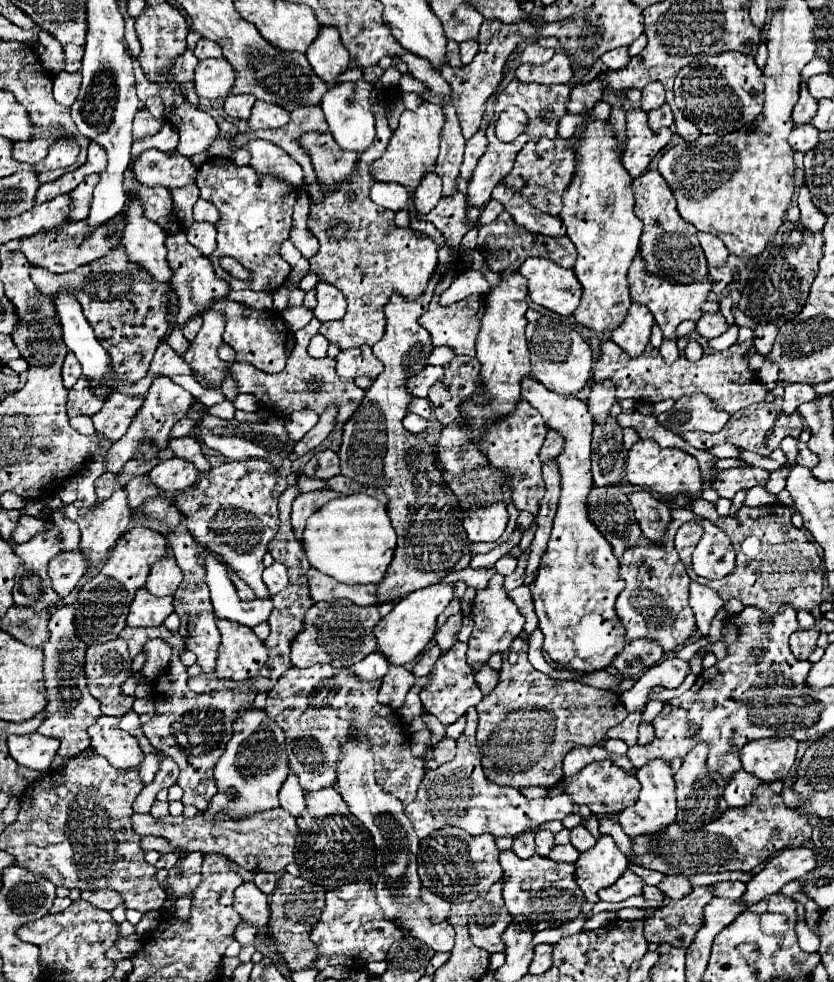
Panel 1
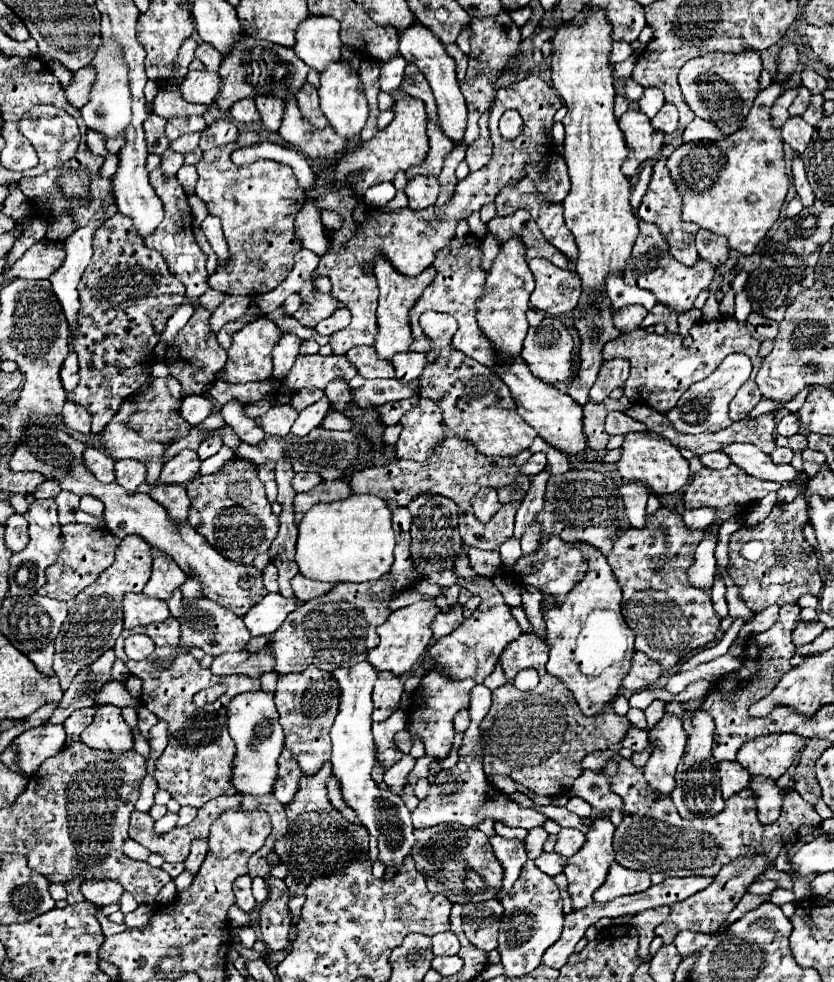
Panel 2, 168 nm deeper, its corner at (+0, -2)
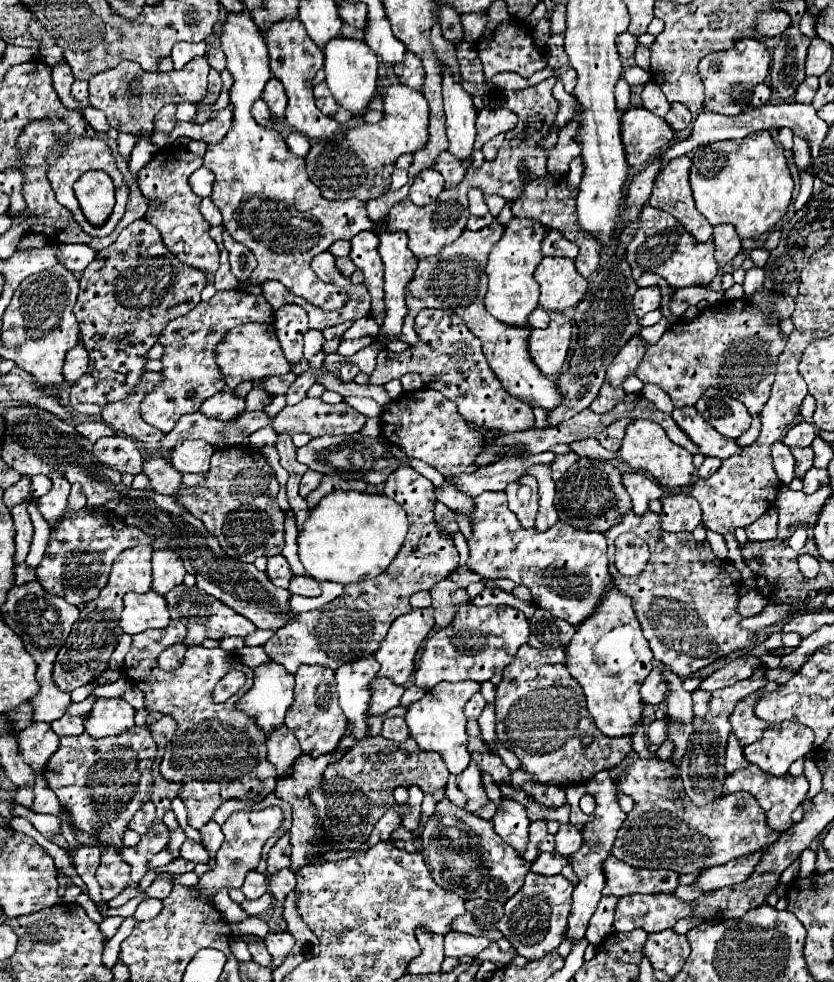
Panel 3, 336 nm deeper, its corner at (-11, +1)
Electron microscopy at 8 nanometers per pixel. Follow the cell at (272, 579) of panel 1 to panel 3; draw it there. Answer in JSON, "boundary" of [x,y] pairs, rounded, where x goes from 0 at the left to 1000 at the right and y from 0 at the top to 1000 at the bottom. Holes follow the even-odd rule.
{"boundary":[[[338,564],[321,568],[319,587],[326,591],[326,595],[331,595],[336,599],[345,599],[345,591],[350,589],[350,582],[348,582],[348,576]]]}

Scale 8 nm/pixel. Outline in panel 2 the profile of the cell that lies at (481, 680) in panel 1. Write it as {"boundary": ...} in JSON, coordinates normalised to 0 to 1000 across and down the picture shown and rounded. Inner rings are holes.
{"boundary":[[[570,698],[567,706],[565,706],[565,718],[562,718],[565,738],[555,746],[555,759],[550,761],[550,775],[548,775],[546,781],[529,783],[522,789],[522,797],[517,799],[514,810],[510,814],[505,814],[500,824],[493,828],[498,844],[512,844],[512,842],[522,842],[526,838],[553,838],[555,842],[570,844],[582,834],[603,836],[608,842],[625,842],[625,844],[632,844],[632,846],[653,840],[656,832],[649,826],[644,826],[639,822],[625,822],[610,810],[594,803],[591,797],[579,787],[579,769],[577,769],[577,757],[574,757],[574,736],[584,728],[589,717],[589,702],[584,702],[582,698]]]}

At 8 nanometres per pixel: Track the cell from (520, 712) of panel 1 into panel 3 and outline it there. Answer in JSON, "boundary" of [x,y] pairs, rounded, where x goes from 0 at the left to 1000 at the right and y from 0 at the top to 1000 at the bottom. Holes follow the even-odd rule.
{"boundary":[[[633,656],[624,660],[619,672],[614,672],[609,680],[604,680],[602,692],[595,699],[595,749],[600,756],[607,756],[607,760],[626,776],[626,782],[631,782],[631,786],[638,786],[643,794],[647,794],[650,798],[652,796],[671,798],[674,802],[688,798],[703,798],[703,794],[707,794],[715,786],[743,780],[751,768],[758,764],[758,754],[753,749],[743,754],[729,754],[715,741],[715,737],[710,737],[710,729],[705,729],[700,717],[700,705],[695,697],[686,692],[686,688],[681,688],[676,660],[647,664],[643,660],[635,660]],[[698,745],[707,745],[712,749],[712,756],[707,760],[695,758],[693,749]]]}

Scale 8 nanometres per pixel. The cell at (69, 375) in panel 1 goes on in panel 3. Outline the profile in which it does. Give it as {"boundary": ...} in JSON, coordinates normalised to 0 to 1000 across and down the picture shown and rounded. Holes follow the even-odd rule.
{"boundary":[[[91,350],[82,360],[74,375],[74,381],[82,389],[91,389],[106,375],[106,358],[98,350]]]}

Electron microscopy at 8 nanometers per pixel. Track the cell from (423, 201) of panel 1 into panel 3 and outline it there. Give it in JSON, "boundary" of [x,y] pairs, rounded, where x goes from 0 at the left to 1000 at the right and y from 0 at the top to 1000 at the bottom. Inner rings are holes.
{"boundary":[[[516,171],[516,173],[504,175],[504,177],[496,181],[496,185],[494,185],[494,189],[492,189],[489,202],[492,202],[496,208],[501,208],[501,210],[511,210],[511,208],[516,208],[518,204],[523,204],[525,196],[530,196],[530,193],[532,193],[532,181],[530,181],[530,177]]]}

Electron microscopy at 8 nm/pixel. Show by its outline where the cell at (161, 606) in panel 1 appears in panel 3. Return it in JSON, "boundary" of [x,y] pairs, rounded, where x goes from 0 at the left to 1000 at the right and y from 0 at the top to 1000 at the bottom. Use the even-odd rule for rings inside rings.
{"boundary":[[[153,603],[149,607],[149,623],[144,625],[141,637],[149,646],[168,646],[180,640],[199,640],[204,635],[204,625],[197,609],[187,603],[163,605]]]}

